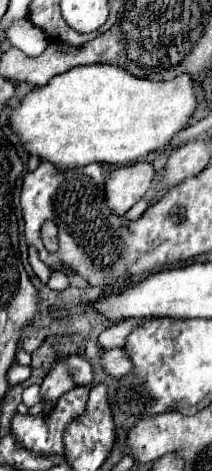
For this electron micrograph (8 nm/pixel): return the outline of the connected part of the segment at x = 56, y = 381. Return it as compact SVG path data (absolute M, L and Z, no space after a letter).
M57 359L41 385L41 401L45 403L43 415L49 415L55 409L55 403L59 401L59 397L73 387L75 387L75 383L73 383L67 367L63 365L63 359Z

